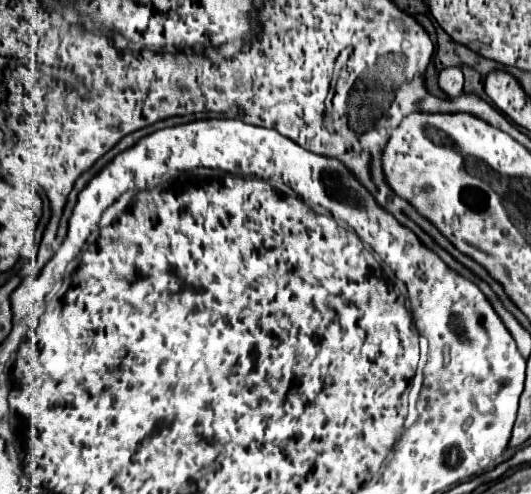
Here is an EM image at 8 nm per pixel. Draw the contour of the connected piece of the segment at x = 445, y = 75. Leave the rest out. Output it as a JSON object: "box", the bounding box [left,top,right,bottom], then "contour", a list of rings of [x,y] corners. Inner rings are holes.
{"box":[439,68,464,96],"contour":[[[445,68],[439,74],[439,86],[449,96],[459,96],[464,88],[464,76],[461,68]]]}

